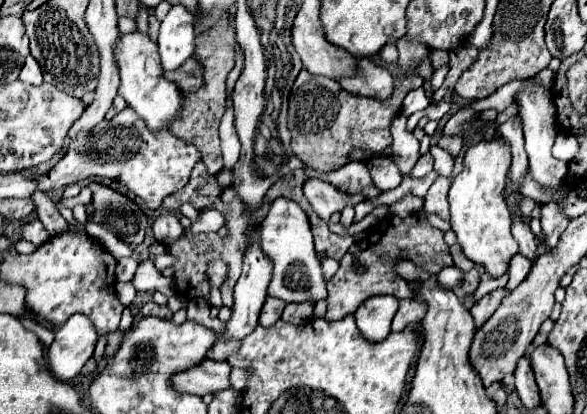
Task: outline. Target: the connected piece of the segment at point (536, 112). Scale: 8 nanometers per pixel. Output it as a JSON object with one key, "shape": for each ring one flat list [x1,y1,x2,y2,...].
{"shape":[[529,85,517,95,519,105,519,117,523,119,523,131,525,131,525,151,529,155,529,175,541,185,541,187,557,187,567,177,567,163,559,161,551,155,553,141,557,137,557,121,555,121,555,103,551,97,551,91,541,85]]}

